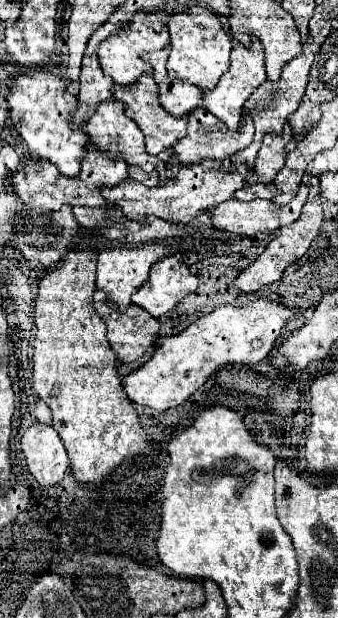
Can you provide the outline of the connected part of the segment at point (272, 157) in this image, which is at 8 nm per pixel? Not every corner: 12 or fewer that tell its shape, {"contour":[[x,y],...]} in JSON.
{"contour":[[265,134],[255,168],[261,184],[271,184],[285,162],[285,144],[293,138],[283,134]]}

